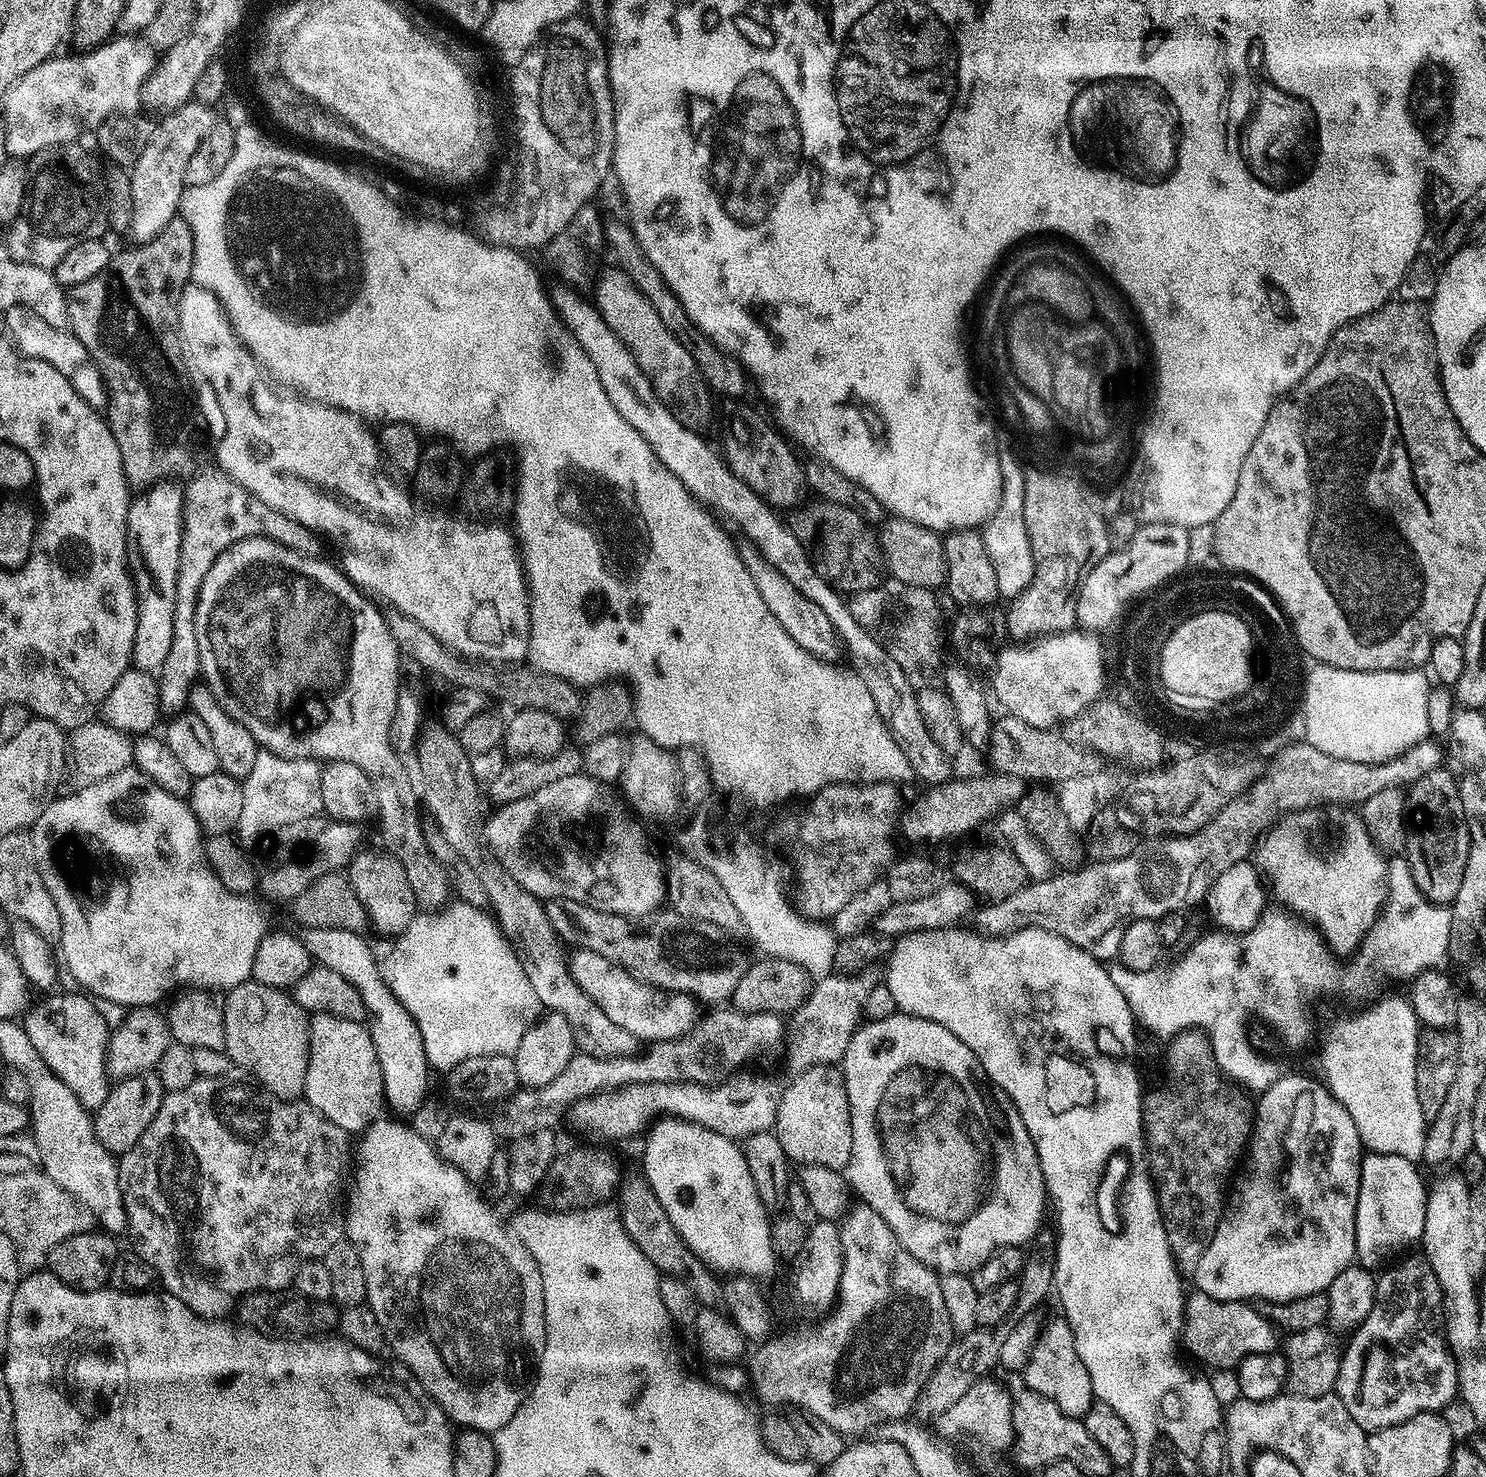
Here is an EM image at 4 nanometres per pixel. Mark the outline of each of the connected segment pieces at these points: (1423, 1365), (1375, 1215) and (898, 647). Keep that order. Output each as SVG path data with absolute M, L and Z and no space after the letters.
M1416 1254L1409 1260L1404 1260L1401 1264L1393 1266L1389 1272L1381 1271L1376 1281L1376 1301L1370 1310L1370 1314L1355 1329L1356 1332L1352 1336L1352 1341L1347 1341L1346 1347L1343 1349L1340 1357L1340 1369L1338 1370L1338 1378L1336 1379L1335 1395L1340 1397L1341 1402L1346 1406L1346 1410L1350 1410L1350 1418L1354 1418L1354 1422L1358 1422L1358 1426L1362 1426L1365 1433L1371 1434L1379 1428L1389 1428L1391 1424L1401 1424L1407 1420L1414 1419L1418 1414L1423 1412L1439 1413L1440 1408L1447 1406L1451 1400L1455 1401L1458 1396L1456 1387L1456 1363L1452 1361L1452 1353L1449 1352L1447 1343L1444 1339L1442 1331L1442 1303L1443 1296L1440 1293L1438 1280L1434 1278L1434 1270L1428 1265L1423 1255Z
M1371 1152L1361 1157L1355 1214L1355 1252L1359 1267L1379 1269L1384 1260L1412 1243L1415 1245L1424 1233L1428 1188L1416 1168L1413 1161L1398 1155Z
M889 579L870 590L853 593L849 608L856 622L885 646L888 654L902 668L907 682L917 692L935 687L940 678L938 632L933 596L925 588L909 587Z

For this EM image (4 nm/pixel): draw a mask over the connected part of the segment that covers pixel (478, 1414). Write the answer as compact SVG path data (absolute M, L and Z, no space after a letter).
M377 1118L364 1129L362 1135L359 1137L360 1145L355 1145L354 1148L354 1175L350 1180L350 1191L346 1196L346 1239L348 1243L355 1244L356 1249L360 1252L362 1258L362 1274L366 1274L366 1294L368 1299L366 1301L369 1308L374 1310L374 1314L378 1317L378 1322L382 1325L382 1334L384 1335L384 1343L390 1349L397 1361L408 1368L418 1378L418 1382L424 1389L428 1391L428 1396L434 1398L434 1402L439 1408L448 1415L449 1421L453 1425L459 1426L461 1429L473 1428L479 1432L487 1432L494 1434L502 1426L506 1426L506 1422L510 1422L510 1418L514 1418L514 1414L522 1406L524 1397L526 1395L526 1385L530 1380L530 1365L533 1363L534 1357L539 1353L540 1349L544 1347L544 1339L546 1338L546 1330L544 1329L544 1291L542 1290L542 1274L538 1270L538 1266L534 1262L534 1258L526 1250L526 1246L521 1240L516 1237L515 1231L511 1227L507 1228L506 1225L500 1221L500 1216L487 1204L486 1201L480 1197L480 1192L475 1188L477 1186L473 1181L464 1175L463 1171L455 1164L451 1164L437 1149L434 1147L433 1141L427 1140L424 1136L419 1136L414 1129L408 1124L403 1124L403 1119L392 1118L396 1120L384 1120L385 1118Z

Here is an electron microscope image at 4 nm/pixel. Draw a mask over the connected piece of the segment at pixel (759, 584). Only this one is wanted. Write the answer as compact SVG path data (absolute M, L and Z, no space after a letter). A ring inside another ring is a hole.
M753 556L752 559L748 558L745 564L751 574L751 580L755 582L755 589L758 590L762 602L765 602L766 608L770 610L786 634L793 638L795 644L804 652L810 653L816 660L824 663L837 663L836 660L840 656L843 657L844 648L825 612L815 602L810 602L806 596L802 596L786 578L777 573L759 556Z

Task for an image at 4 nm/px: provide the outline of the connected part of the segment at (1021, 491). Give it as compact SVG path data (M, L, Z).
M1001 447L998 451L998 466L1002 478L1002 498L998 502L998 510L983 525L982 535L986 554L990 554L990 563L994 565L994 575L998 582L998 594L1005 601L1011 602L1015 596L1022 594L1026 586L1030 586L1030 578L1034 578L1034 554L1030 546L1030 534L1026 534L1026 490L1024 489L1025 469L1020 468L1016 456L1010 449Z

